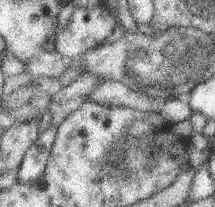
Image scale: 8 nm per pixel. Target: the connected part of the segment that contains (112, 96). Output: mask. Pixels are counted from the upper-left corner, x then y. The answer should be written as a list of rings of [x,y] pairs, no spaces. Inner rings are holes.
[[[118,81],[103,82],[88,97],[88,101],[109,107],[133,108],[136,110],[151,112],[161,111],[162,107],[169,101],[164,99],[154,99],[142,94],[142,89],[132,90],[124,83]],[[164,103],[164,105],[162,105]]]

